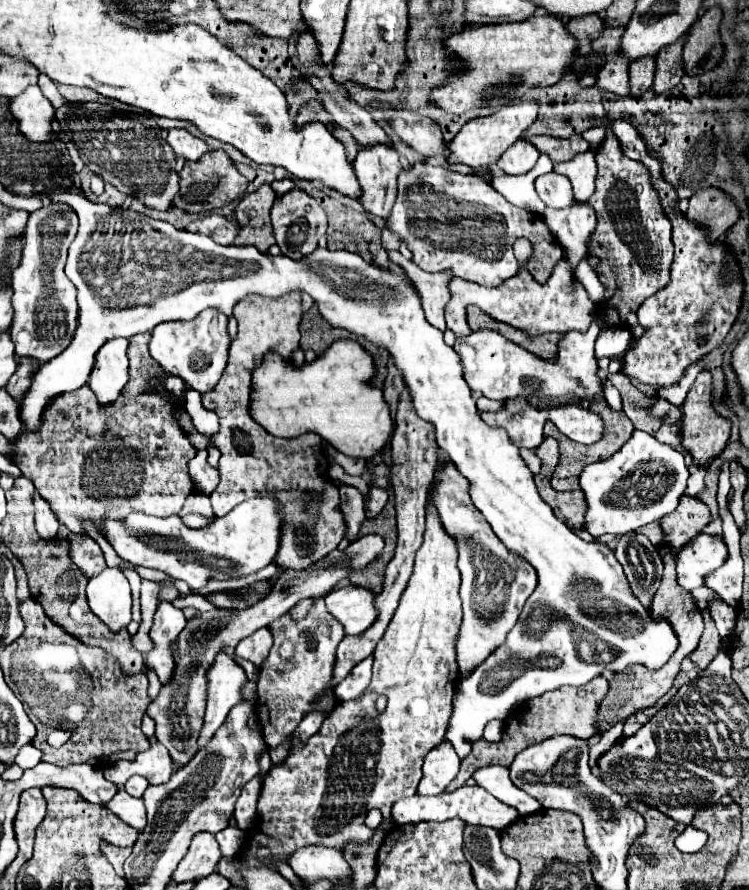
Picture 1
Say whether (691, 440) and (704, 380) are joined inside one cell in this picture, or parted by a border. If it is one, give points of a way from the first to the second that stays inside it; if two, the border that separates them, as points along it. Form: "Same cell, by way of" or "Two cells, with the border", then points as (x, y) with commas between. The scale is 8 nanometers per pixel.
Same cell, by way of (700, 440), (707, 389)

